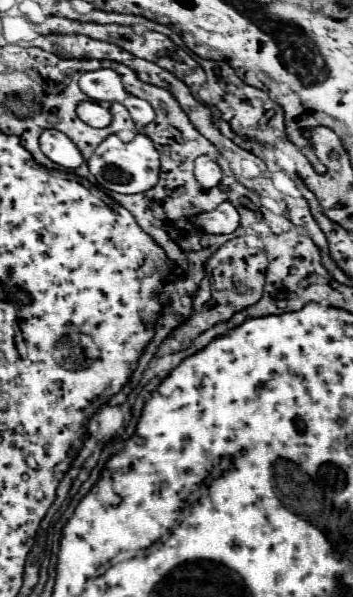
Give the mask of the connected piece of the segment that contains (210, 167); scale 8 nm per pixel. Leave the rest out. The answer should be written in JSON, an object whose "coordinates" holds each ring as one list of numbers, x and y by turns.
{"coordinates":[[198,157,198,159,196,159,196,175,198,175,198,177,210,175,210,187,218,185,220,179,222,179,220,167,218,167,212,159,208,159,208,157]]}

